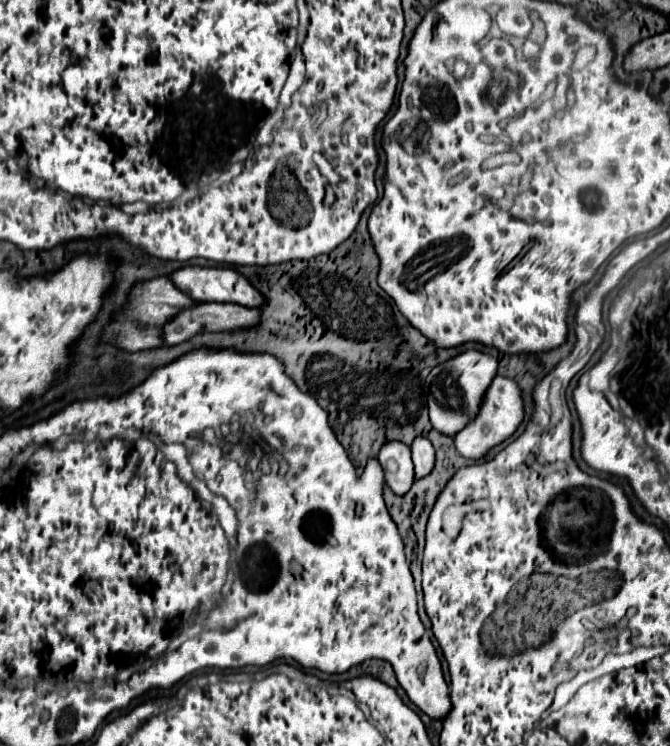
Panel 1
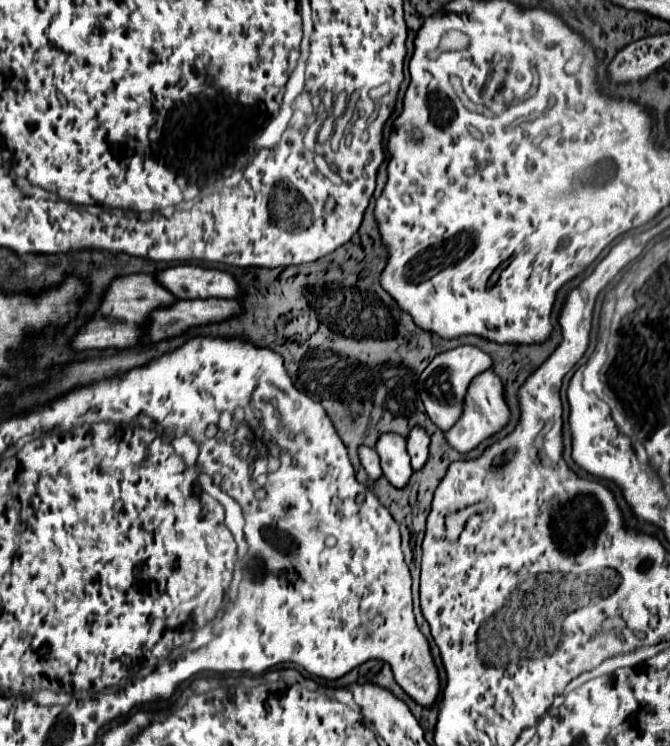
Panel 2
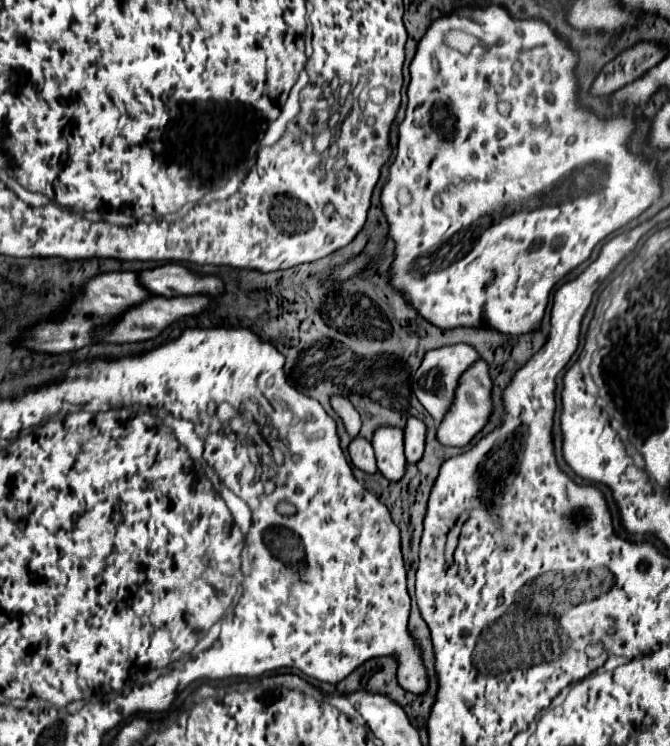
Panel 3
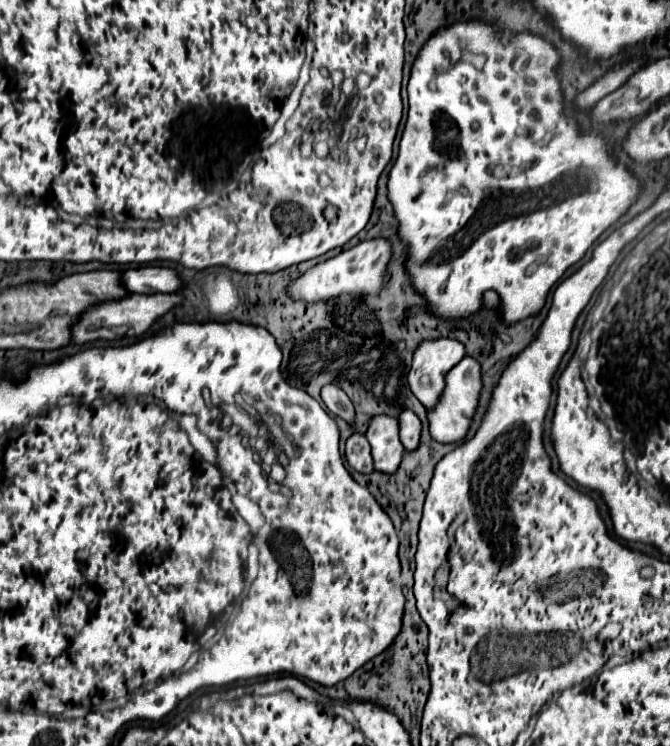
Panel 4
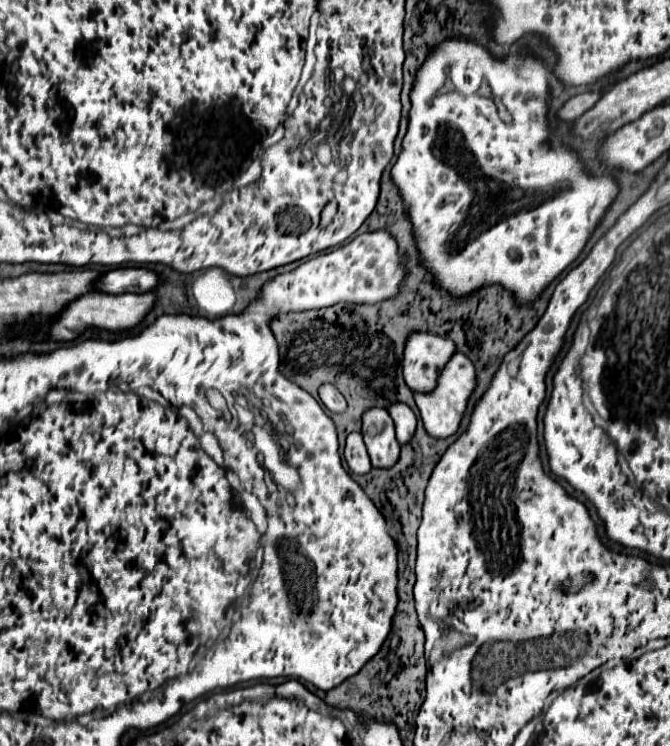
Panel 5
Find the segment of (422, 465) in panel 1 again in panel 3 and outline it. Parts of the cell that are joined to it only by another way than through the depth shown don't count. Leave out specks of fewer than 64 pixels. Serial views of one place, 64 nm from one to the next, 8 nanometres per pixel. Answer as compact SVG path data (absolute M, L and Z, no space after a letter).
M408 420L404 426L404 448L406 448L406 460L408 462L418 462L422 452L424 452L424 436L426 436L426 426L422 420Z

